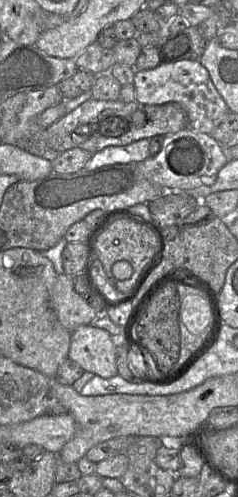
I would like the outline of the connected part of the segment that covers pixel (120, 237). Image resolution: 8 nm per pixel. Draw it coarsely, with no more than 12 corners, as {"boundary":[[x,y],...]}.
{"boundary":[[116,218],[95,253],[110,282],[133,295],[159,251],[149,227]]}

